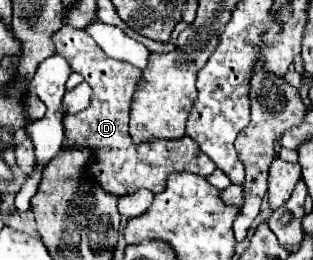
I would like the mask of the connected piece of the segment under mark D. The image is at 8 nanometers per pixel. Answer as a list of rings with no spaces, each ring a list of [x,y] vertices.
[[[69,25],[61,27],[52,36],[56,54],[65,57],[73,72],[81,73],[84,80],[93,89],[89,109],[77,115],[65,115],[65,143],[71,145],[91,145],[95,163],[91,165],[91,175],[113,195],[131,195],[137,189],[149,189],[153,193],[161,193],[165,189],[165,181],[171,173],[189,171],[201,177],[211,175],[217,165],[197,149],[197,143],[191,137],[181,137],[177,141],[153,141],[133,145],[129,137],[129,111],[131,97],[137,89],[137,81],[141,77],[141,69],[133,67],[127,61],[111,59],[103,53],[103,49],[85,33],[77,31]]]

